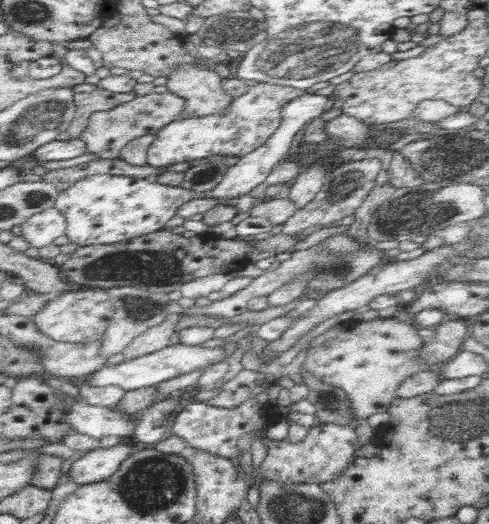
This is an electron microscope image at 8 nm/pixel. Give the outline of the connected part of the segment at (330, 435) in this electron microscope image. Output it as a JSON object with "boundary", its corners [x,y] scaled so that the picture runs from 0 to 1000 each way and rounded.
{"boundary":[[[650,805],[632,817],[630,832],[616,844],[540,834],[538,845],[546,866],[528,891],[532,912],[577,922],[642,920],[652,926],[697,910],[720,882],[726,859],[738,853],[732,828],[718,813]]]}

